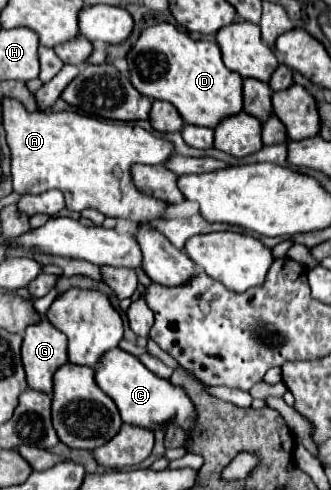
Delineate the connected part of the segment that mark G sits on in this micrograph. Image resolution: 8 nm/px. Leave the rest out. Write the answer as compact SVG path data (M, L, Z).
M46 318L28 326L22 340L22 364L28 388L52 394L52 376L66 362L66 338L60 330Z

